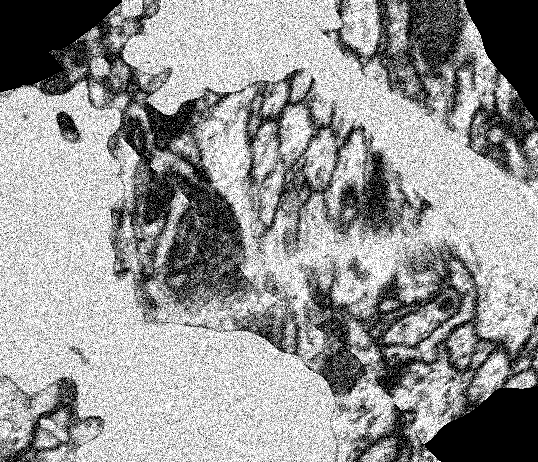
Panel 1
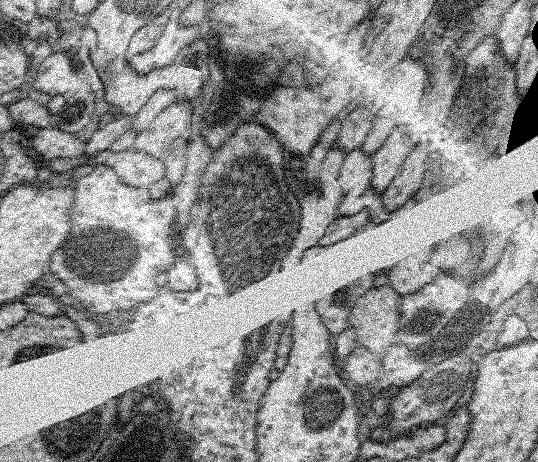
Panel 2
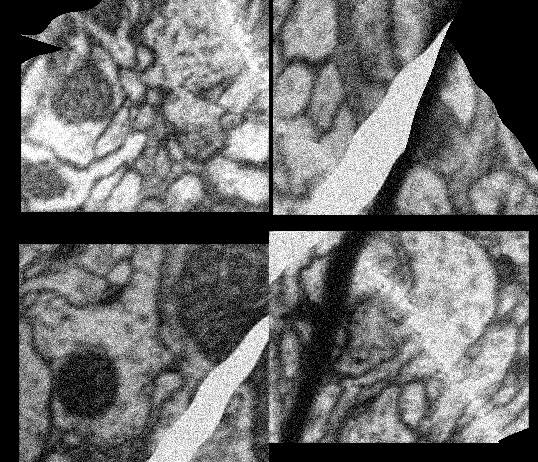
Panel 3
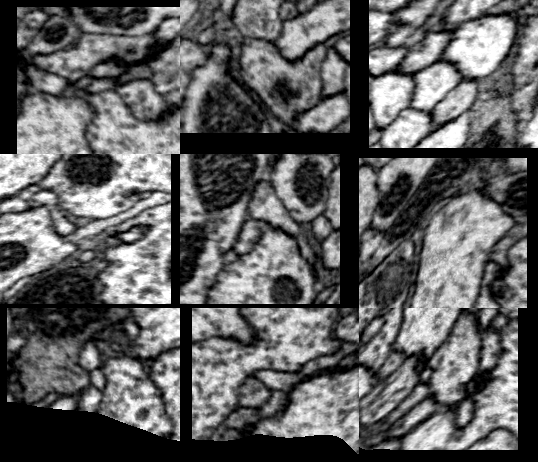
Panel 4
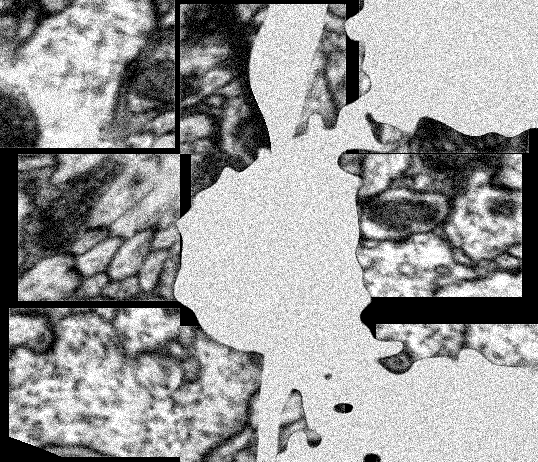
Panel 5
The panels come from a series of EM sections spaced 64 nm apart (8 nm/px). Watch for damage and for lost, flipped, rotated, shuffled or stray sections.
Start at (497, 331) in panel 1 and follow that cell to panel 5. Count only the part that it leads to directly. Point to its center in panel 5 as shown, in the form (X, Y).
(62, 89)

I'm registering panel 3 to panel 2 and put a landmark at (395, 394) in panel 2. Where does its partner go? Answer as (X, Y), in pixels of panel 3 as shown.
(356, 319)

